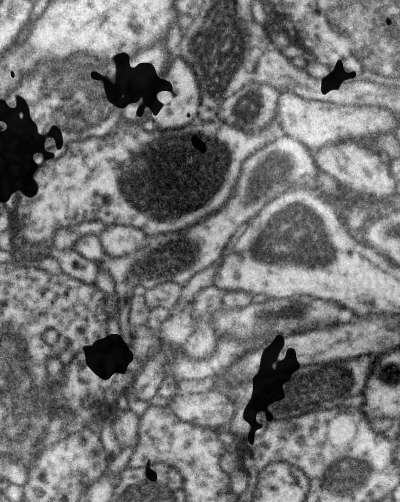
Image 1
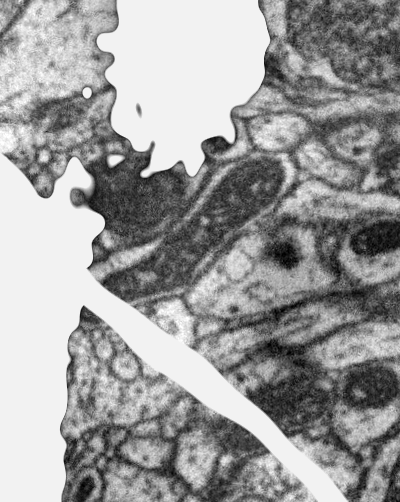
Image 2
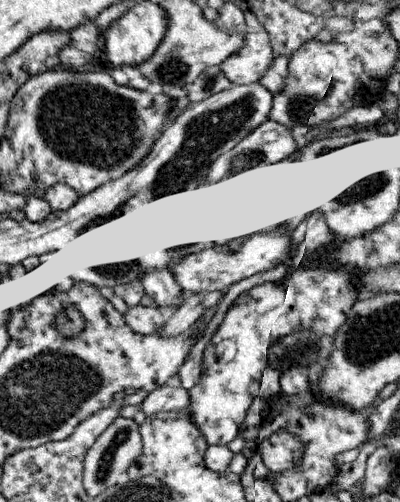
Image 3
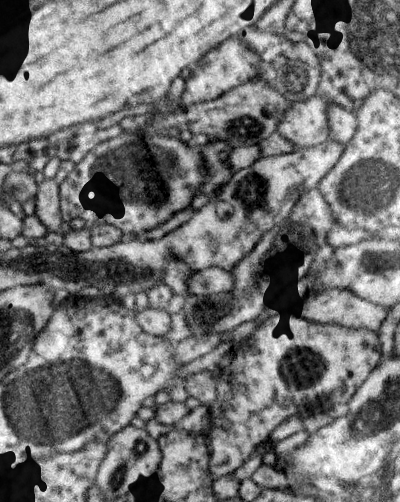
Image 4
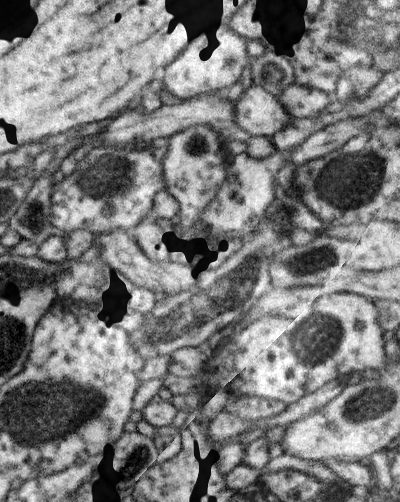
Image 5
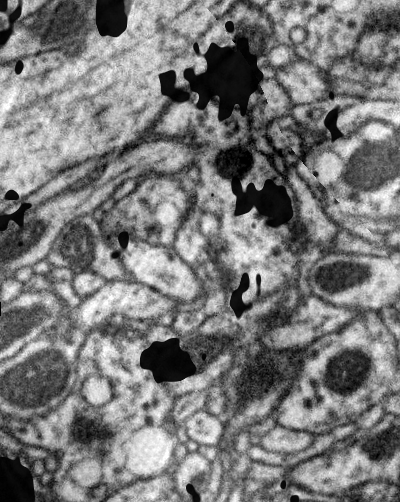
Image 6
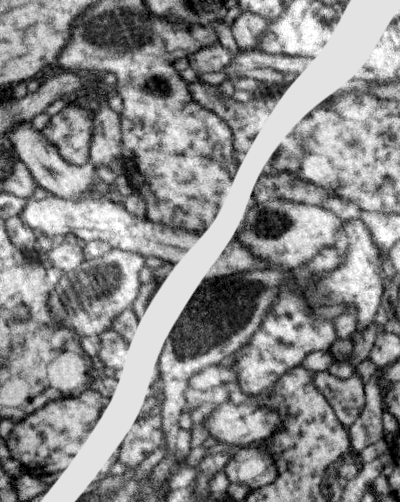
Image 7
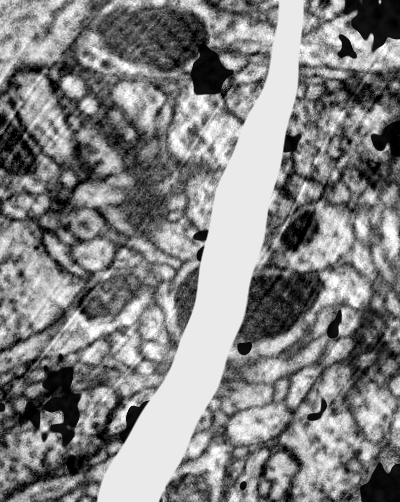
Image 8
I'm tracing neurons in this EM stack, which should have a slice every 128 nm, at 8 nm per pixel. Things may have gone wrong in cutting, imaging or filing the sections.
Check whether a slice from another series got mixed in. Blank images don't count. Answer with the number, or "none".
none

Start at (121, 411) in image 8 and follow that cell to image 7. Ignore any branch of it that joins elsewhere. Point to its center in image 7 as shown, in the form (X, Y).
(144, 434)

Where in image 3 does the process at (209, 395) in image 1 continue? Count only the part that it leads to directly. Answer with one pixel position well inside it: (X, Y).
(164, 399)

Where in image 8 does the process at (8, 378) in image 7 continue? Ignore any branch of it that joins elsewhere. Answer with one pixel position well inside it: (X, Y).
(5, 286)

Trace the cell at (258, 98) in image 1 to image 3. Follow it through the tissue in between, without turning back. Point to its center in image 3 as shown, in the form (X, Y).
(211, 83)

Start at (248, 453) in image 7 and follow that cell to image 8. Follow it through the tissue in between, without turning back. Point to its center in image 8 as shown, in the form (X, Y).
(281, 470)

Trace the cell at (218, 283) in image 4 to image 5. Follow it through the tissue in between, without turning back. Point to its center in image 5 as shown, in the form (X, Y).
(118, 250)

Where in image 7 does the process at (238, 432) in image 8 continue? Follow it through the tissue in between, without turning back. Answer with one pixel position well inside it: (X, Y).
(236, 425)

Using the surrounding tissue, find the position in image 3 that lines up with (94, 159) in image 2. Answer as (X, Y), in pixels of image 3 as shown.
(64, 90)

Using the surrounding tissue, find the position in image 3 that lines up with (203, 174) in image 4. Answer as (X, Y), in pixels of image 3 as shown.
(147, 122)

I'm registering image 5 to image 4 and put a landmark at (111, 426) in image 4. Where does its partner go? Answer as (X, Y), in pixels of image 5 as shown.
(105, 432)

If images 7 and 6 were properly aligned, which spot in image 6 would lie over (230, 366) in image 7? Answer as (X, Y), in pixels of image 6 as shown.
(283, 422)

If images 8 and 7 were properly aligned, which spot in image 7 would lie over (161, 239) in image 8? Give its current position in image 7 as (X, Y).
(118, 234)

